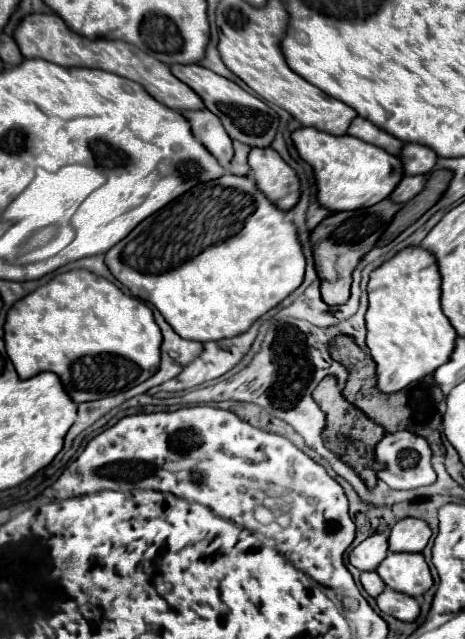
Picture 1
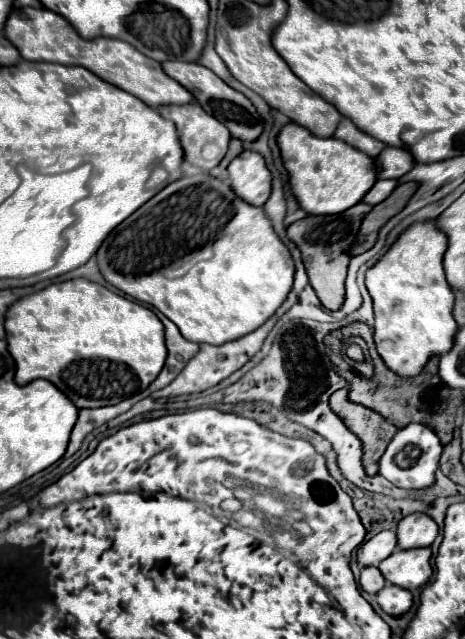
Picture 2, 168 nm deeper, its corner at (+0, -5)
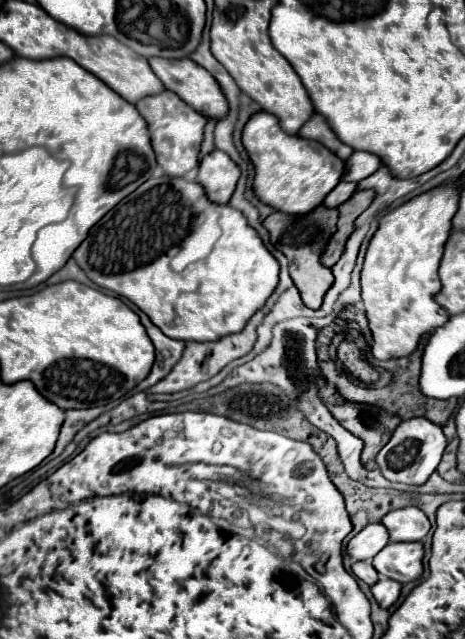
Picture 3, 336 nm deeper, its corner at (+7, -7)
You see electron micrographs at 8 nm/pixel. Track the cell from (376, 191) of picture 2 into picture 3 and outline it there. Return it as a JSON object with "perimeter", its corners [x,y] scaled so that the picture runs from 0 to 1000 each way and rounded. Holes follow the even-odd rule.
{"perimeter":[[[733,283],[725,286],[725,293],[699,308],[699,324],[725,324],[733,321],[742,311],[751,311],[751,305],[763,302],[763,286],[751,286],[751,283]]]}

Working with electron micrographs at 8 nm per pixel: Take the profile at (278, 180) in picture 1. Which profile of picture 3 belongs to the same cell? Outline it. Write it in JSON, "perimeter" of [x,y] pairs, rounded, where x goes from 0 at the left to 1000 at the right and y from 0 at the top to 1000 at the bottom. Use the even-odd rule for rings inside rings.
{"perimeter":[[[454,236],[449,243],[428,249],[419,283],[437,290],[441,305],[449,305],[458,318],[492,318],[510,280],[514,261],[480,236]]]}

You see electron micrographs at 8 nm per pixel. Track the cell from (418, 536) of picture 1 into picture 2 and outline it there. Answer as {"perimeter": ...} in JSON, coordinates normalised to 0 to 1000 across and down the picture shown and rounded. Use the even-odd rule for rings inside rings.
{"perimeter":[[[886,803],[856,818],[856,859],[925,856],[942,837],[942,822],[912,803]]]}

